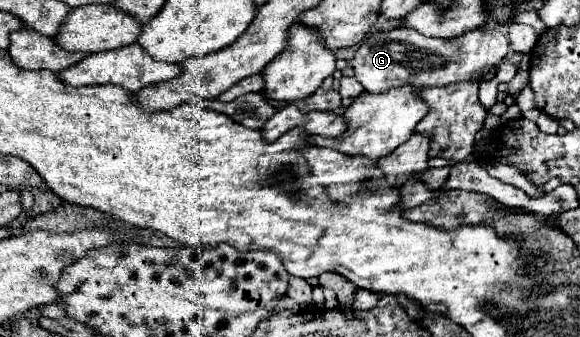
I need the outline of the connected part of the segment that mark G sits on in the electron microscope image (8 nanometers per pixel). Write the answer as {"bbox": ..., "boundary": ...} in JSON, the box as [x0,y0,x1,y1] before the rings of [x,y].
{"bbox":[351,28,509,94],"boundary":[[[397,28],[385,34],[375,32],[367,36],[351,60],[355,78],[371,94],[399,88],[403,84],[413,84],[417,88],[447,86],[453,82],[469,80],[477,70],[501,62],[509,52],[507,36],[491,28],[471,30],[451,40],[425,38],[425,50],[417,50],[413,44],[423,44],[423,36],[411,28]]]}

